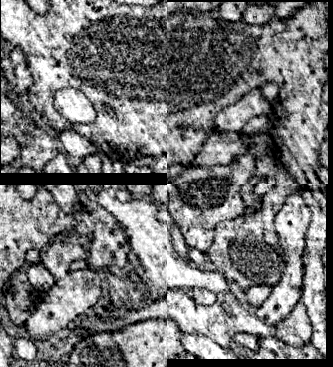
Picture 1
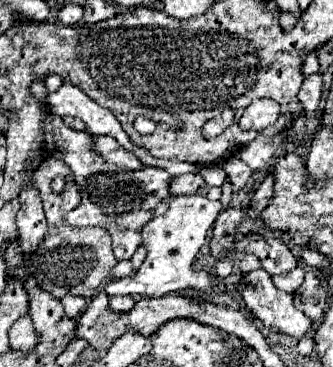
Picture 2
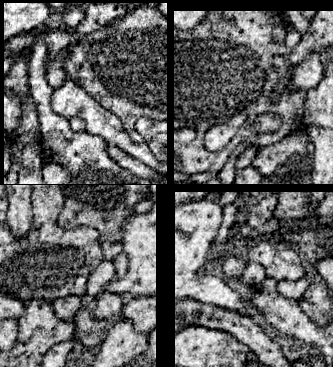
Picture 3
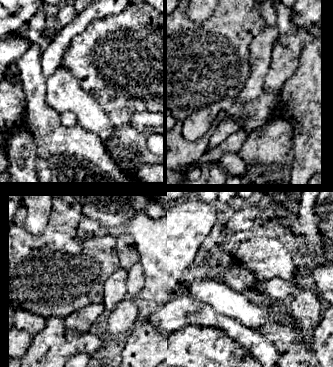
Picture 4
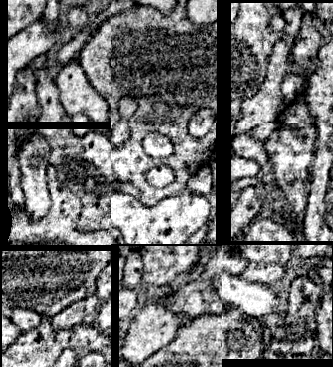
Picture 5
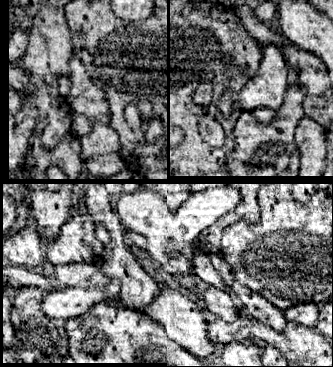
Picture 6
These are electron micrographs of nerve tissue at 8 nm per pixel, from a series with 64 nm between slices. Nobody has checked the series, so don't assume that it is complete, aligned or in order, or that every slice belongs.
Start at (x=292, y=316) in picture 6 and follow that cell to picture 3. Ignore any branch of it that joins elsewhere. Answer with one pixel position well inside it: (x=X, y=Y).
(x=3, y=307)

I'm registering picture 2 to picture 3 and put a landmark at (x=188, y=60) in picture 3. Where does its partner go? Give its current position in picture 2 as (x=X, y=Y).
(x=181, y=50)

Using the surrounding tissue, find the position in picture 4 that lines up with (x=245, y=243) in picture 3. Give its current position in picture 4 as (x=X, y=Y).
(x=237, y=243)

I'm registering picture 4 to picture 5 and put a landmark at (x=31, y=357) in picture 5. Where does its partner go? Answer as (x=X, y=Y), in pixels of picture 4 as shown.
(x=38, y=363)

